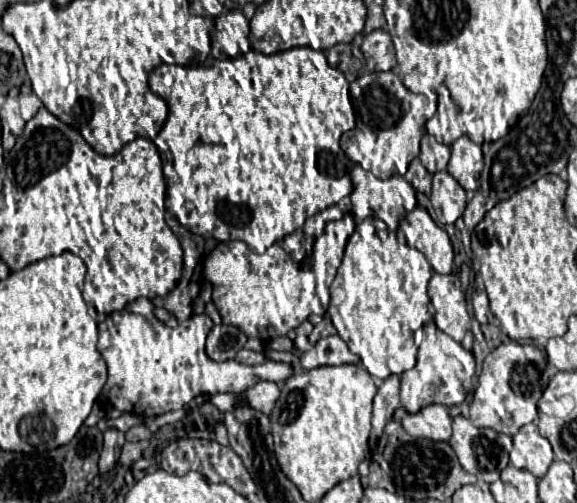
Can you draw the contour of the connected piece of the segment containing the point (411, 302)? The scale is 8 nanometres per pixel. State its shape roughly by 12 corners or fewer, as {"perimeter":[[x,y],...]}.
{"perimeter":[[356,225],[328,315],[370,375],[416,365],[432,267]]}

